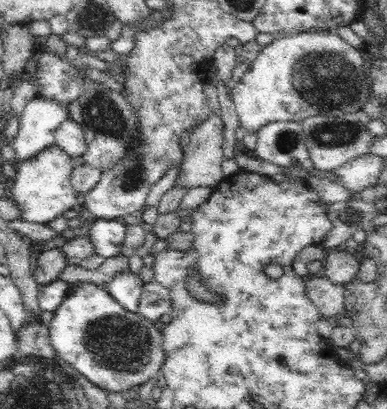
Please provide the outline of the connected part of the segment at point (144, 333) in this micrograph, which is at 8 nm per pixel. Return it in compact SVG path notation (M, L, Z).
M76 283L71 286L68 296L53 312L53 318L48 324L49 339L58 357L62 358L74 372L78 372L108 393L126 393L148 382L150 378L157 379L156 374L166 362L166 354L162 333L156 329L155 323L151 323L140 313L126 311L121 304L114 301L105 286L86 283Z

